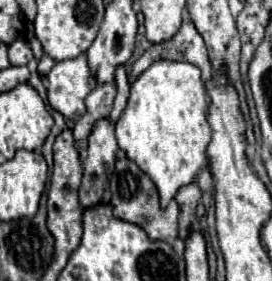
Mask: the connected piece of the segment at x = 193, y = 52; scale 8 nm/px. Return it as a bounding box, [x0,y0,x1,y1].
[131,18,213,82]

